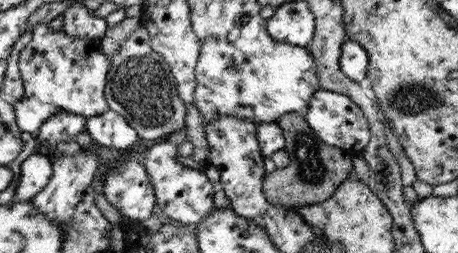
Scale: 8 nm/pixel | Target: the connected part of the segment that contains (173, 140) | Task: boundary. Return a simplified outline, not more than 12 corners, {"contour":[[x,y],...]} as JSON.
{"contour":[[184,125],[149,148],[142,164],[158,207],[194,226],[215,207],[204,171],[176,160]]}

